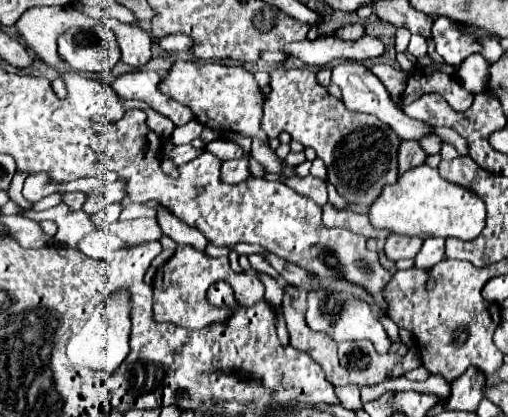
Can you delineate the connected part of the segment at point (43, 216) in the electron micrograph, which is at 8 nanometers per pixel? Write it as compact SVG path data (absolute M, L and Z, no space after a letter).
M60 203L52 209L46 209L46 211L22 211L20 215L32 219L32 221L54 221L58 223L58 233L54 237L54 243L58 245L64 245L64 247L76 247L76 243L88 235L90 231L94 231L94 225L88 217L88 213L84 213L82 209L80 211L72 211L68 205Z

